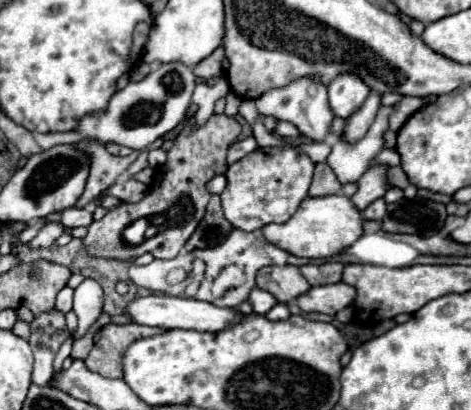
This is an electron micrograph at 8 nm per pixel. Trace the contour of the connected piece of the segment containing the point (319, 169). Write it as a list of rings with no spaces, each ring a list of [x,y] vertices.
[[[317,164],[313,174],[313,184],[309,188],[309,196],[313,198],[331,196],[331,194],[339,194],[339,190],[341,190],[341,182],[337,180],[329,164]]]

